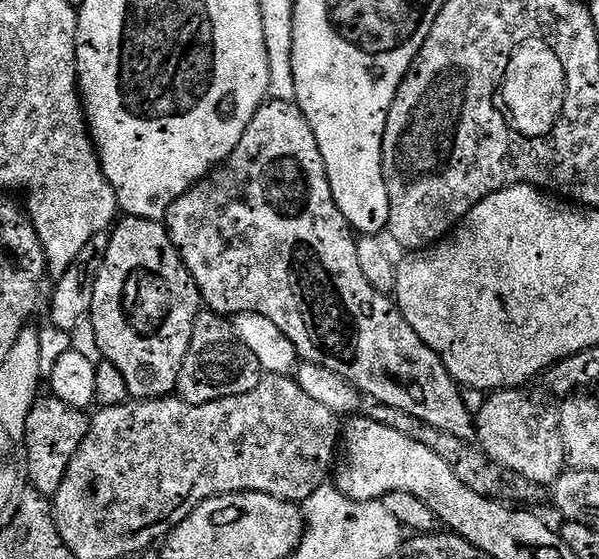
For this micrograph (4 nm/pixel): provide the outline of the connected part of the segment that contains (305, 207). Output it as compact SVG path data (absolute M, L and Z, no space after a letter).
M269 100L262 104L256 116L251 120L247 132L243 132L243 140L230 152L229 157L216 167L208 176L201 179L196 186L192 186L187 193L179 196L175 204L171 204L169 213L163 219L164 225L169 231L171 240L177 245L185 266L191 272L191 276L197 281L201 290L202 303L213 313L222 316L236 316L239 314L258 314L267 316L275 328L295 344L298 355L306 362L314 362L323 368L331 368L339 376L343 376L361 391L362 395L369 394L374 403L390 406L396 410L407 412L427 424L431 424L440 430L451 432L455 436L469 440L475 434L475 418L469 413L465 401L461 399L461 390L458 383L447 372L447 368L441 363L441 358L430 346L426 346L424 340L416 334L407 324L397 308L397 303L392 297L380 294L371 284L367 284L367 276L363 276L363 268L359 266L359 252L357 251L357 238L351 229L349 222L339 212L339 208L333 199L331 184L327 180L327 172L323 164L323 156L319 152L319 144L315 140L315 132L311 132L311 124L303 116L303 112L297 107L296 102L278 102Z

